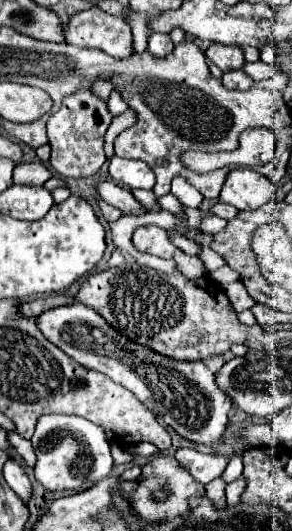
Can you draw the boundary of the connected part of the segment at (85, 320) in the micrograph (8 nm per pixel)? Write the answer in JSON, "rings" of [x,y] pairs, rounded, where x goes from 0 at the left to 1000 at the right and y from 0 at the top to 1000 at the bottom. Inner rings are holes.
{"rings":[[[271,571],[154,586],[134,597],[134,620],[264,684],[366,706],[394,721],[414,721],[531,782],[565,782],[558,797],[592,804],[634,827],[695,838],[736,838],[757,831],[798,759],[791,748],[743,729],[743,710],[702,680],[613,680],[490,653],[421,635],[312,578]]]}

